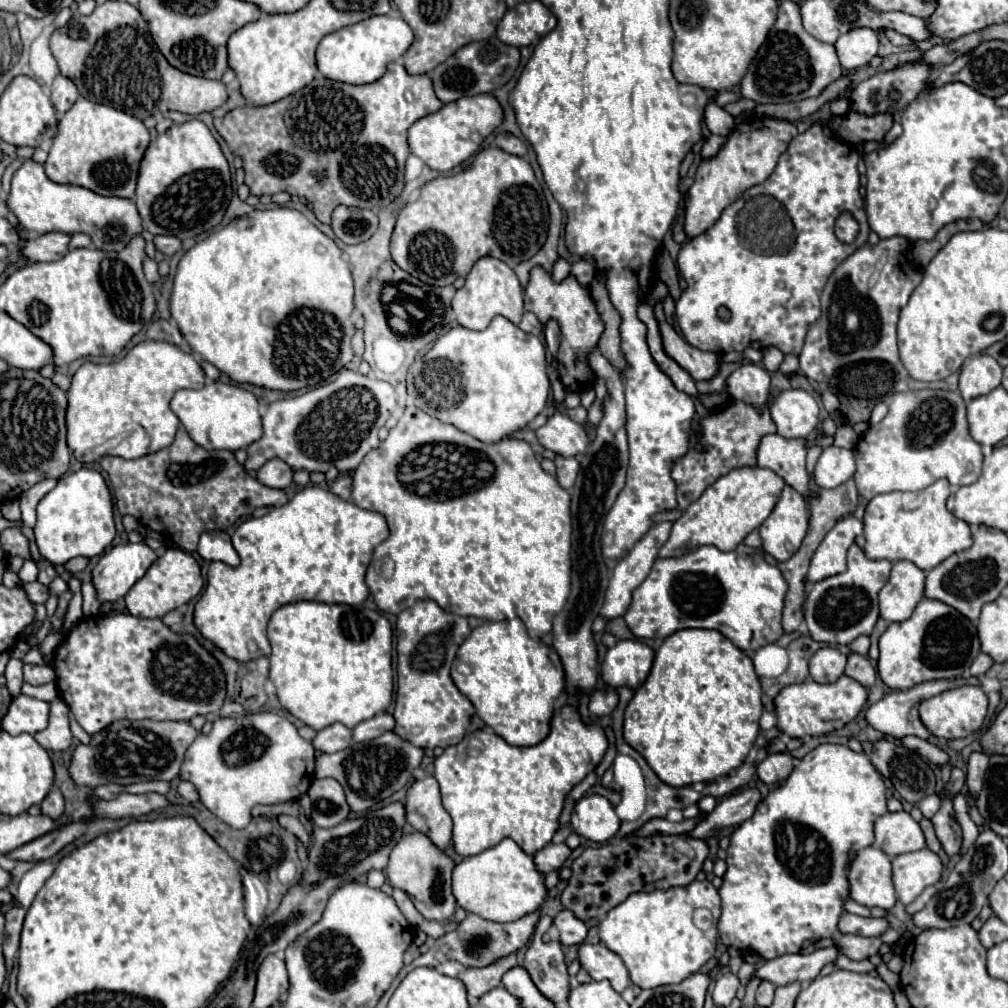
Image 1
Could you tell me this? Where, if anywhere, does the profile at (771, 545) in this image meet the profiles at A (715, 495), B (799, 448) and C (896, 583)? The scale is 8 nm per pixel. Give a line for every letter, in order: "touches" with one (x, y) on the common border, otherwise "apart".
A: touches (773, 507)
B: touches (795, 489)
C: apart

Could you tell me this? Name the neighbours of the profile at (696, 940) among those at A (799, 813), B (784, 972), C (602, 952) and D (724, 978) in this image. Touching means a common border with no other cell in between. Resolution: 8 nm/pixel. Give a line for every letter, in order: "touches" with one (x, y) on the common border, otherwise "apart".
A: touches (719, 916)
B: apart
C: touches (619, 958)
D: apart

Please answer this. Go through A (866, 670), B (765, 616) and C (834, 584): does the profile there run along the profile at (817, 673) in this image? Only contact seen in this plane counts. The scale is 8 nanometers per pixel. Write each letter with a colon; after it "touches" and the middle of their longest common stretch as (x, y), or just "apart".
A: touches (846, 664)
B: apart
C: touches (832, 644)

